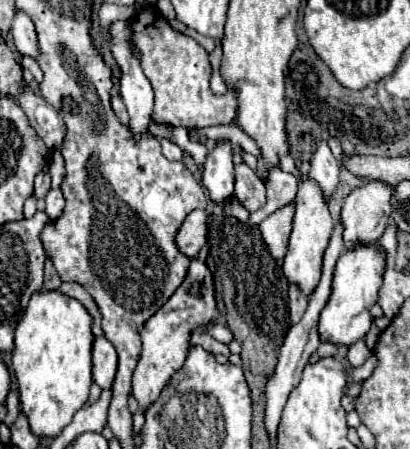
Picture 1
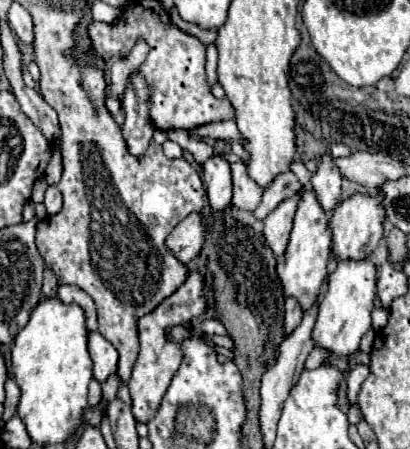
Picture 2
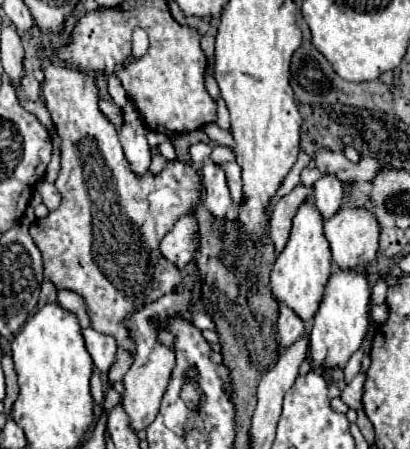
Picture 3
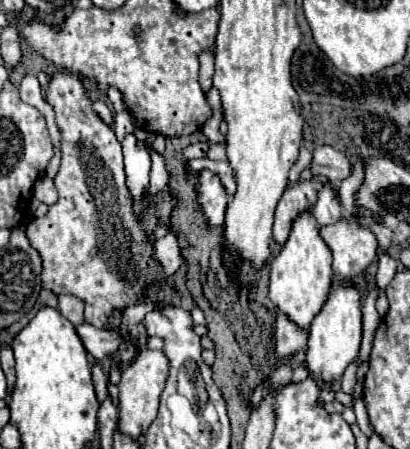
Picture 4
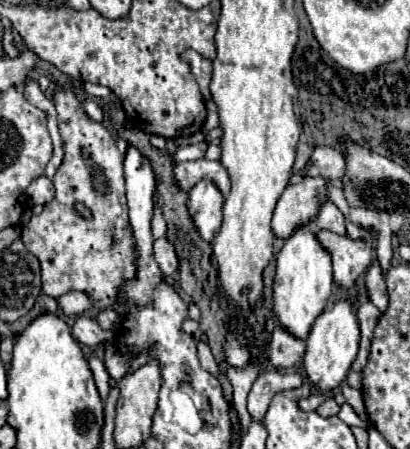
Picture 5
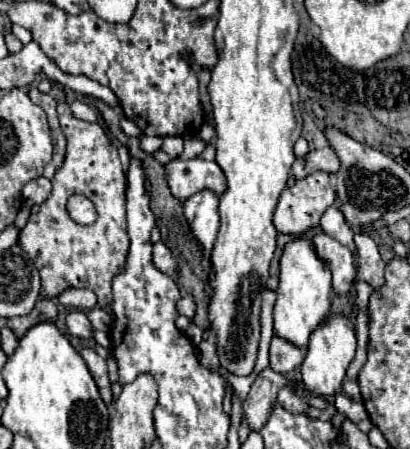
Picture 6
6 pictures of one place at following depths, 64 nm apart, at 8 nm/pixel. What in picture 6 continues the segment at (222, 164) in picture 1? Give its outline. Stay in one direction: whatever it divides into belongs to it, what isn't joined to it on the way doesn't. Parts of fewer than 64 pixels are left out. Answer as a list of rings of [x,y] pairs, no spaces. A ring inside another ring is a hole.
[[[204,188],[192,194],[184,202],[184,216],[188,218],[188,224],[192,228],[192,234],[200,240],[200,244],[210,252],[220,228],[220,214],[218,214],[218,202],[220,198]]]

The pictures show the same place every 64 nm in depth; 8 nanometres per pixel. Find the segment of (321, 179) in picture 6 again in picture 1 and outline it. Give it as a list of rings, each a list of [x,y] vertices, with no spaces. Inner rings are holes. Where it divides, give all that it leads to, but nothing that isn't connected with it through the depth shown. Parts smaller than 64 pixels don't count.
[[[288,204],[288,206],[276,210],[272,216],[268,216],[260,224],[262,238],[264,238],[270,254],[278,262],[282,262],[282,258],[286,256],[288,236],[290,236],[290,230],[292,230],[292,218],[294,218],[294,206]]]

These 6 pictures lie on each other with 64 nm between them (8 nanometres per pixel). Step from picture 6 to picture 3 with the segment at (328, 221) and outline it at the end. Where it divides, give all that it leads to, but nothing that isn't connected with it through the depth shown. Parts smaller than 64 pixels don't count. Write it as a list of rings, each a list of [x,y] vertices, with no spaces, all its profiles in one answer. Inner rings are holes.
[[[324,174],[320,180],[314,182],[312,188],[314,204],[324,216],[324,220],[328,220],[328,216],[334,216],[342,204],[342,182],[332,174]]]

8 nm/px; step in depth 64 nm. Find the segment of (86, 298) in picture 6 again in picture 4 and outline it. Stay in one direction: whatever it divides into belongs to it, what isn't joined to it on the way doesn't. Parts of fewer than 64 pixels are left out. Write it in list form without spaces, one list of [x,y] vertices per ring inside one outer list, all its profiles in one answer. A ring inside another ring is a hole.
[[[60,294],[58,296],[58,310],[74,324],[80,326],[84,324],[84,302],[78,296],[72,294]]]

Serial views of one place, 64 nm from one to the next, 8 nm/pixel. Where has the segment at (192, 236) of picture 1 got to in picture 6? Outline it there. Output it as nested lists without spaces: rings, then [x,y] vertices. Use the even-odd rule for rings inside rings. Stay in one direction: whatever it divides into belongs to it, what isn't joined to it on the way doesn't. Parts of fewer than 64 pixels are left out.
[[[161,240],[153,244],[152,256],[153,262],[160,272],[164,272],[164,274],[176,272],[176,260]]]

